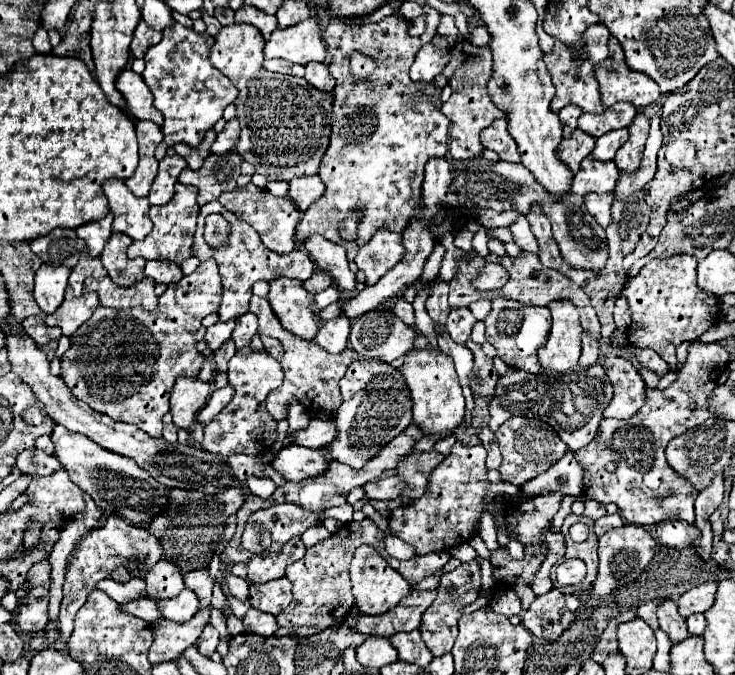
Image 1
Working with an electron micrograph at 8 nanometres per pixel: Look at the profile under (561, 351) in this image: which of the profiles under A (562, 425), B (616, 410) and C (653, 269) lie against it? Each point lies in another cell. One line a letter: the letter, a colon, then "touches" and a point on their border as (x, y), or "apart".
A: touches (558, 372)
B: apart
C: apart

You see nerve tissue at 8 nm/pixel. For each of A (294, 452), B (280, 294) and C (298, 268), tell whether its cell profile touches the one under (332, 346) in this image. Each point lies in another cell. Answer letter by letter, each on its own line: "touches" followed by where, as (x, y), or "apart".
A: apart
B: touches (317, 331)
C: apart

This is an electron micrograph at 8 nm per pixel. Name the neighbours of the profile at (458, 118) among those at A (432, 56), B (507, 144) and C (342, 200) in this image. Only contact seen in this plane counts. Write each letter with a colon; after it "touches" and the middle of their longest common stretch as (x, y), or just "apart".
A: touches (445, 61)
B: touches (486, 127)
C: touches (448, 128)

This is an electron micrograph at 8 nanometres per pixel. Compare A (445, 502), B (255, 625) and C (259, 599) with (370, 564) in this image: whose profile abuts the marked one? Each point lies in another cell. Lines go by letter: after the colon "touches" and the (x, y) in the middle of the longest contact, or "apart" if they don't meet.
A: apart
B: apart
C: apart

